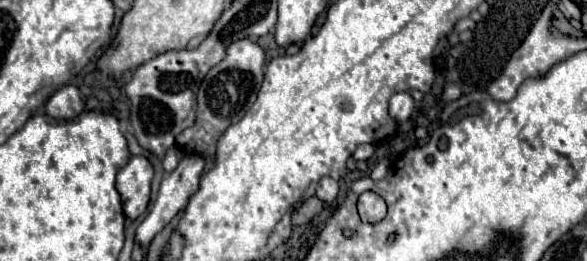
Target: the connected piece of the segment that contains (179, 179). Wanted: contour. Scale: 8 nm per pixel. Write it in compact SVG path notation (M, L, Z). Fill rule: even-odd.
M187 155L181 159L179 167L165 175L159 197L153 203L153 209L147 213L143 223L139 225L135 233L135 243L149 245L151 239L181 211L185 209L189 197L199 187L199 177L203 171L203 157L199 155Z

